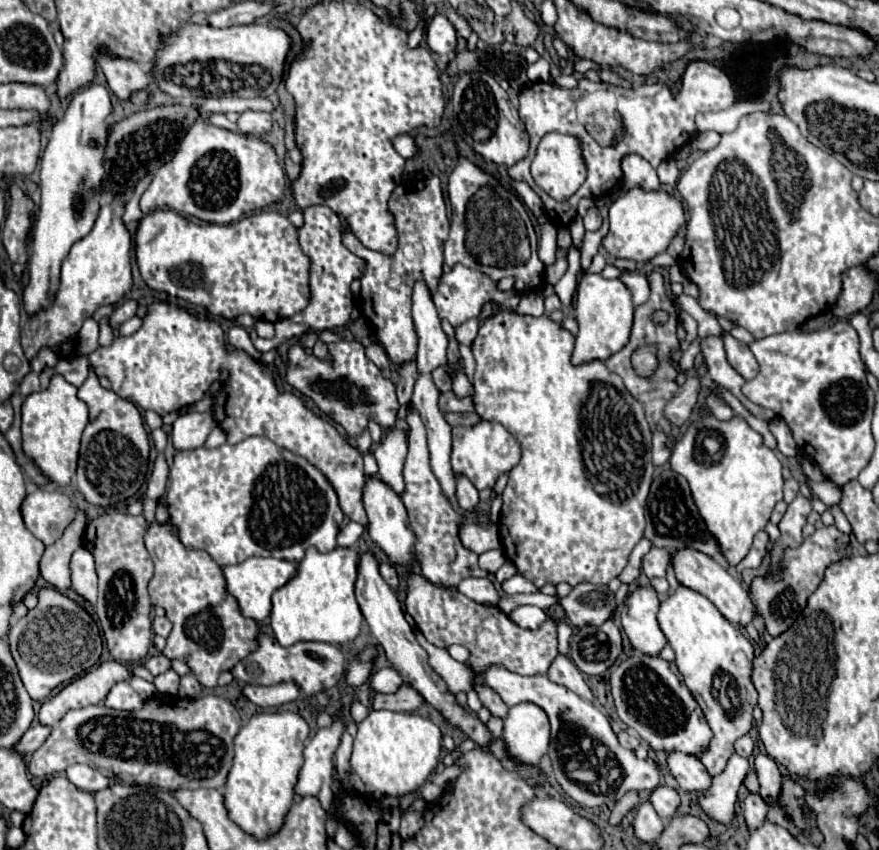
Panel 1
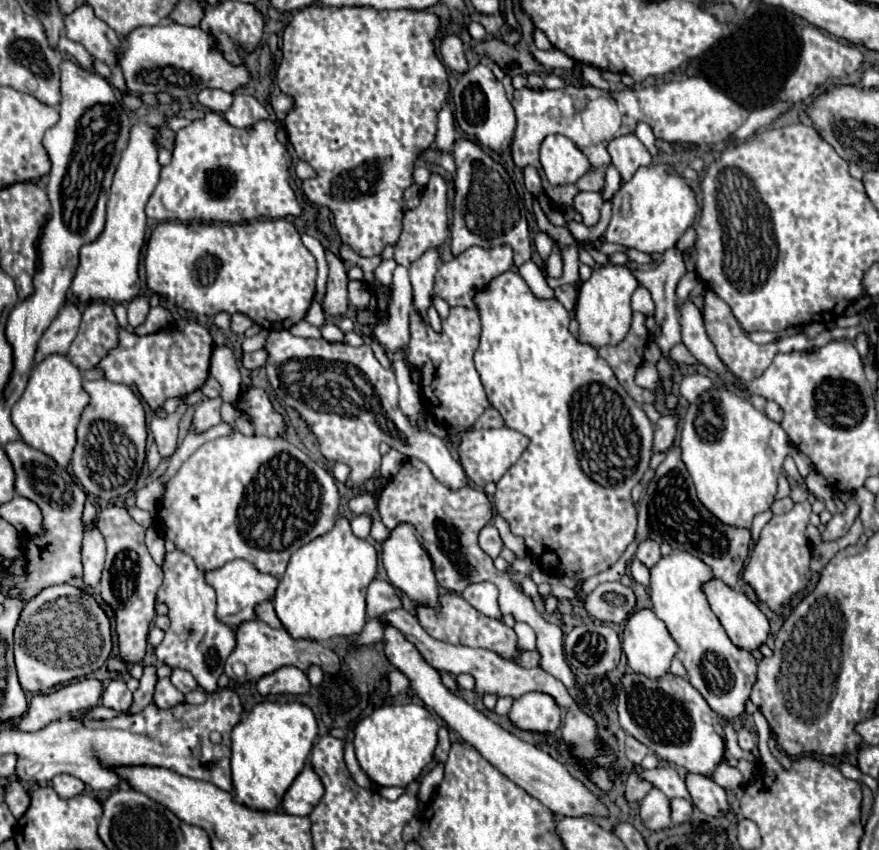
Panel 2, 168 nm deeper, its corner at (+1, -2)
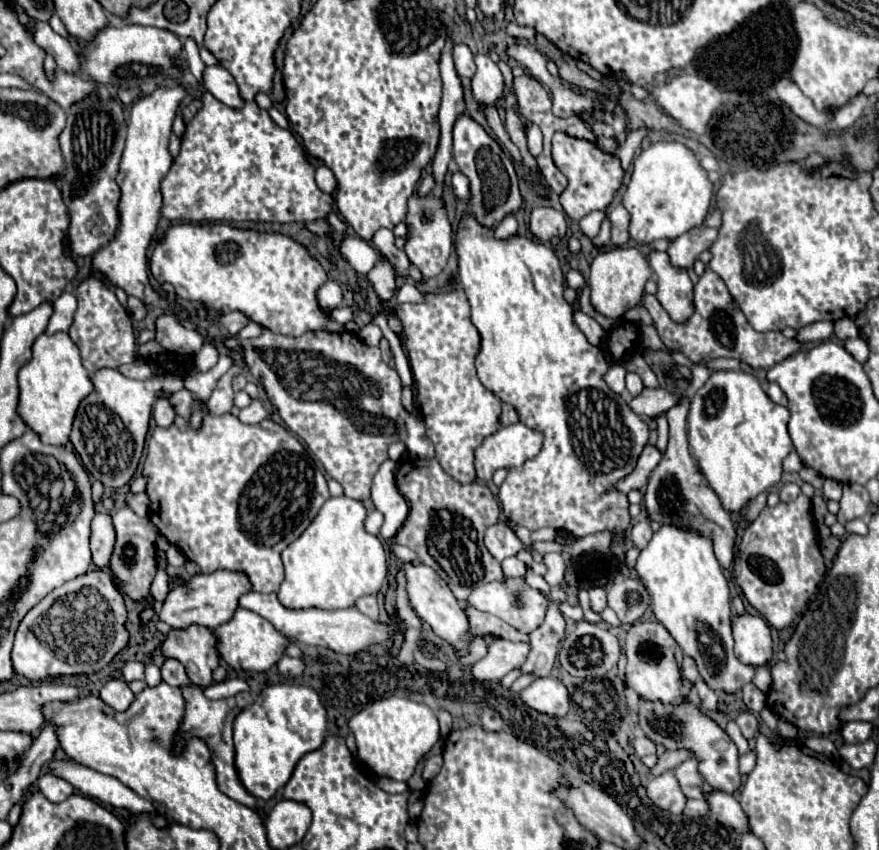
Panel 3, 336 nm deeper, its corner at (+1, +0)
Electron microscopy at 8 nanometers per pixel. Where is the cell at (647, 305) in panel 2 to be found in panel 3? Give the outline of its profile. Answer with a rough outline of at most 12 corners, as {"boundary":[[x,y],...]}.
{"boundary":[[706,269],[694,315],[676,325],[654,295],[642,305],[662,343],[694,363],[732,357],[750,369],[800,351],[754,331],[724,281]]}

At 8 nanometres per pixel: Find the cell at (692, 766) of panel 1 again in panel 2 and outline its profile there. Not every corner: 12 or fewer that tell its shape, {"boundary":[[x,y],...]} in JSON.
{"boundary":[[688,773],[692,803],[718,817],[730,811],[726,791],[714,779]]}

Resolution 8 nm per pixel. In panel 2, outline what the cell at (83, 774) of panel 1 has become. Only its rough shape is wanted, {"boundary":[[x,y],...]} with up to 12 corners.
{"boundary":[[56,775],[52,789],[60,799],[84,791],[84,783],[72,775]]}

